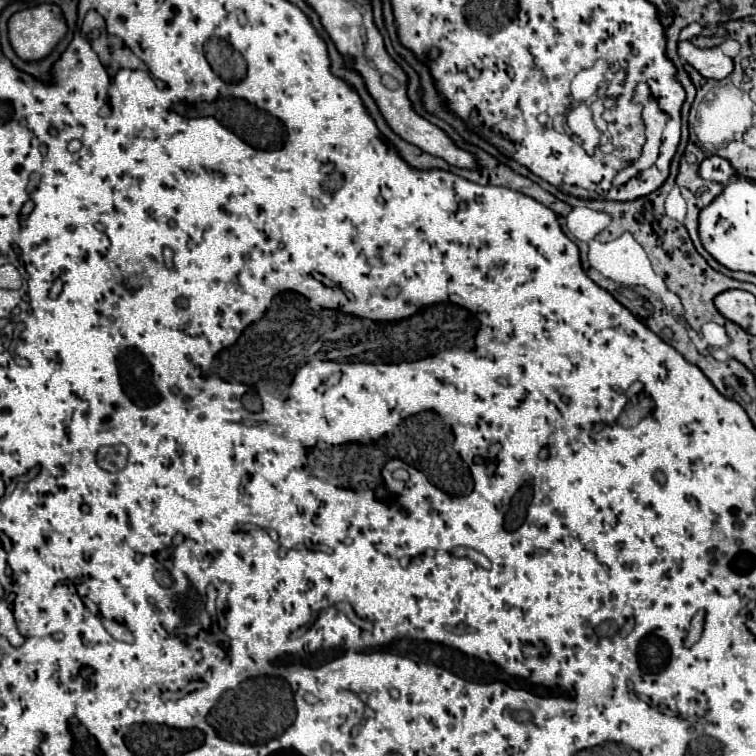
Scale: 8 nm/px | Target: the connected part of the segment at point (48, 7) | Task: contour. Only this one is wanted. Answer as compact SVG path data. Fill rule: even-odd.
M39 4L21 10L9 20L9 40L15 54L25 62L39 62L53 52L67 34L63 12L55 4Z

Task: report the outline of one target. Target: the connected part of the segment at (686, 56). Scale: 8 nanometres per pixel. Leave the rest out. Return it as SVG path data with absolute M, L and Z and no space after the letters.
M679 42L679 56L697 68L705 78L721 80L733 72L733 58L725 56L719 46L703 50L691 42Z

